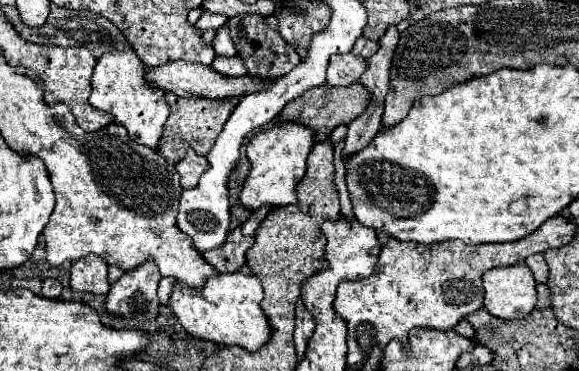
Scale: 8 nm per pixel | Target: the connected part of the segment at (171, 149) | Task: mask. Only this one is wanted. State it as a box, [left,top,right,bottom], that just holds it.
[158,92,240,162]

